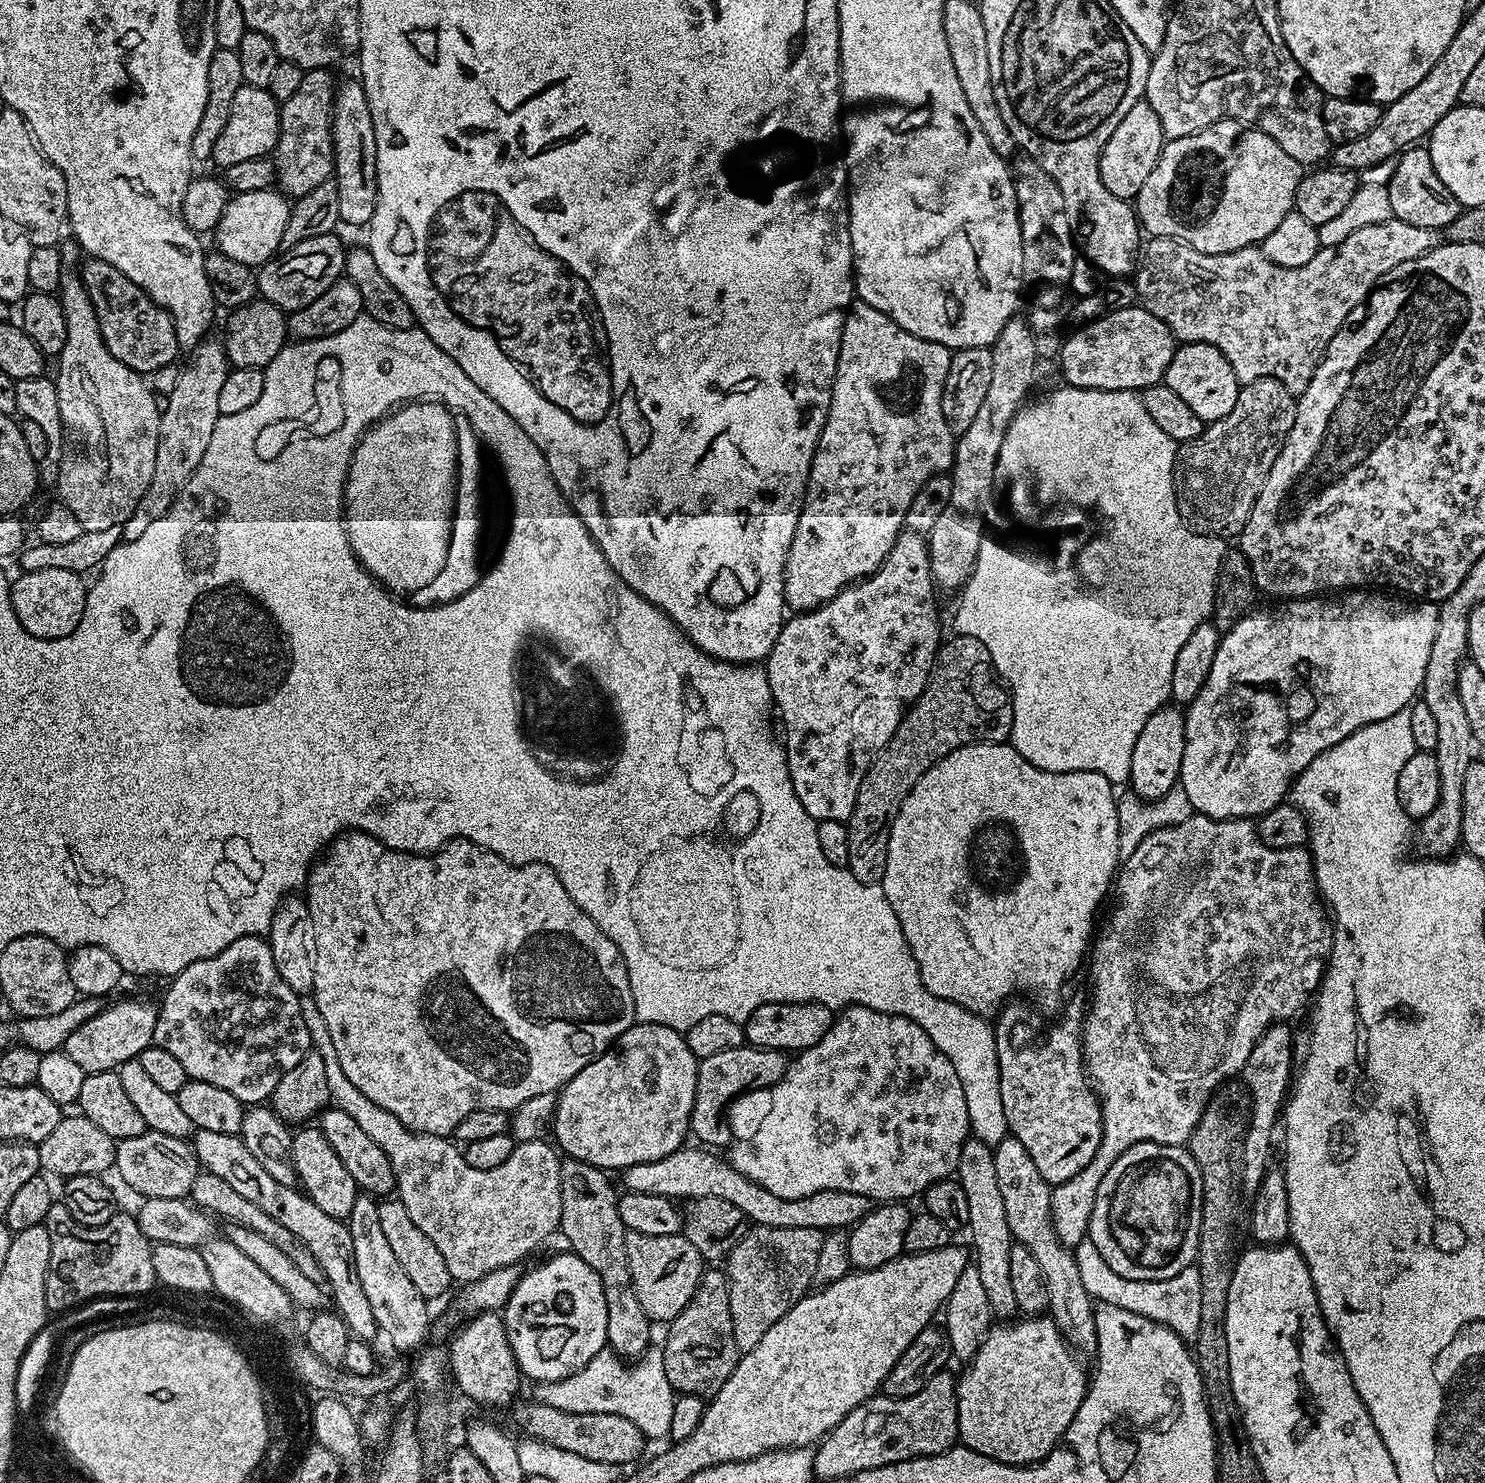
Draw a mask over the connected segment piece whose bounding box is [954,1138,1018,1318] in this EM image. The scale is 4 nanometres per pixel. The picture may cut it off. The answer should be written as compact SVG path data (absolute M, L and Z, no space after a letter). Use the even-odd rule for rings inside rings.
M969 1138L962 1146L962 1154L958 1158L954 1176L960 1181L962 1190L966 1190L970 1213L966 1232L967 1235L972 1235L974 1267L982 1277L982 1287L986 1289L986 1298L992 1307L992 1315L996 1318L1015 1317L1018 1309L1010 1282L1010 1250L1014 1241L1010 1222L1006 1222L1006 1206L1002 1202L1002 1189L998 1187L998 1173L994 1171L993 1145Z

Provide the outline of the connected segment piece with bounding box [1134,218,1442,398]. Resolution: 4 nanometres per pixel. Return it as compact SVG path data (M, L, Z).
M1393 218L1354 230L1354 234L1338 242L1338 246L1321 248L1306 266L1287 268L1270 262L1256 246L1230 254L1202 254L1202 250L1194 250L1194 246L1183 244L1181 240L1154 236L1143 245L1134 283L1139 303L1150 310L1154 318L1162 318L1177 341L1213 344L1222 350L1226 362L1234 366L1241 385L1269 376L1282 382L1292 396L1299 398L1306 386L1310 386L1310 378L1314 378L1314 370L1320 365L1334 334L1338 334L1348 315L1363 305L1380 279L1390 274L1394 266L1402 266L1402 262L1410 262L1441 243L1441 229L1410 226L1410 222Z

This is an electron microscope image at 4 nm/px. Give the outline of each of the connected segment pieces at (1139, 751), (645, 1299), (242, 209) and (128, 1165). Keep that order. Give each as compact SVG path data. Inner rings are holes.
M1165 706L1150 714L1146 726L1142 726L1142 734L1138 734L1138 742L1134 742L1134 758L1130 758L1127 783L1131 791L1141 800L1154 801L1162 799L1171 788L1177 787L1182 766L1182 750L1186 750L1184 712L1176 706Z
M625 1231L624 1245L630 1262L630 1274L634 1282L634 1294L638 1294L638 1302L642 1302L642 1310L646 1310L649 1321L664 1320L670 1322L694 1298L696 1287L700 1285L700 1277L706 1271L706 1261L698 1254L698 1250L682 1234L675 1236L643 1236L637 1232Z
M267 188L253 192L237 192L222 210L222 218L214 233L215 247L226 258L242 262L256 270L281 251L282 234L286 234L286 222L290 218L290 200L283 192Z
M143 1132L134 1138L116 1141L116 1163L114 1172L124 1179L128 1188L133 1188L140 1198L191 1197L194 1178L202 1169L191 1143L182 1138L170 1138L170 1134Z

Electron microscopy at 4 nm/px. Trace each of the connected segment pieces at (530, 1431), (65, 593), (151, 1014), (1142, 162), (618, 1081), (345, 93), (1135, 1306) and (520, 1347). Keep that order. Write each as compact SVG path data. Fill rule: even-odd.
M529 1402L516 1412L516 1424L524 1431L525 1437L543 1440L558 1450L566 1450L590 1462L621 1466L631 1460L641 1459L640 1451L646 1443L646 1435L634 1421L612 1413L567 1413L553 1406Z
M42 569L33 572L21 571L16 580L11 581L12 609L18 614L18 622L34 638L57 640L68 636L78 626L88 601L85 577L78 572L62 569Z
M120 1000L117 1004L101 1007L90 1022L82 1022L70 1038L66 1038L63 1052L78 1066L82 1066L85 1074L90 1072L114 1072L126 1062L137 1059L152 1043L154 1026L156 1025L155 1003L148 1000Z
M1141 98L1124 112L1122 122L1114 126L1114 134L1108 136L1106 146L1100 155L1100 184L1106 186L1110 194L1122 198L1126 202L1135 201L1138 190L1142 190L1142 182L1150 178L1150 170L1154 170L1154 162L1162 154L1166 137L1162 130L1162 122L1158 122L1158 114L1154 114L1154 106Z
M633 1024L611 1048L574 1074L574 1078L570 1078L570 1082L560 1089L550 1129L555 1147L567 1159L605 1170L623 1170L642 1162L658 1162L658 1158L674 1154L685 1147L687 1140L684 1139L690 1136L697 1063L683 1035L670 1026Z
M359 79L344 80L335 85L336 99L332 101L332 145L334 146L334 179L338 186L338 210L340 219L346 225L363 229L372 223L374 206L378 198L378 178L376 177L376 143L374 142L374 118L370 118L370 106L366 102L364 85Z
M1085 1238L1074 1245L1078 1271L1082 1277L1082 1286L1092 1296L1093 1301L1122 1306L1122 1310L1130 1310L1134 1314L1142 1314L1142 1318L1150 1318L1159 1324L1165 1324L1172 1333L1181 1336L1186 1342L1192 1342L1198 1334L1198 1322L1201 1321L1201 1279L1196 1267L1187 1268L1174 1278L1161 1280L1135 1280L1122 1278L1122 1274L1114 1274L1110 1266L1106 1266L1106 1258L1098 1254L1098 1246Z
M563 1250L557 1256L549 1258L545 1264L525 1271L508 1301L504 1303L504 1333L508 1339L510 1350L514 1354L521 1373L533 1382L552 1383L570 1378L580 1372L596 1354L606 1348L606 1294L602 1294L602 1282L598 1282L598 1274L582 1262L571 1250Z

